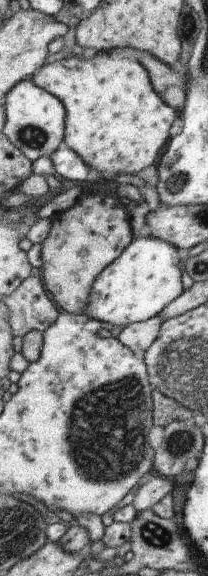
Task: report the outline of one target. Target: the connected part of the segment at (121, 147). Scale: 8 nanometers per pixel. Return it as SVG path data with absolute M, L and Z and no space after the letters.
M96 52L93 58L69 58L44 63L32 75L30 80L33 84L56 96L63 105L65 122L62 141L81 157L83 164L97 171L99 179L111 179L117 174L135 174L153 164L170 137L167 130L178 115L153 92L145 68L133 58L113 58L108 52Z

